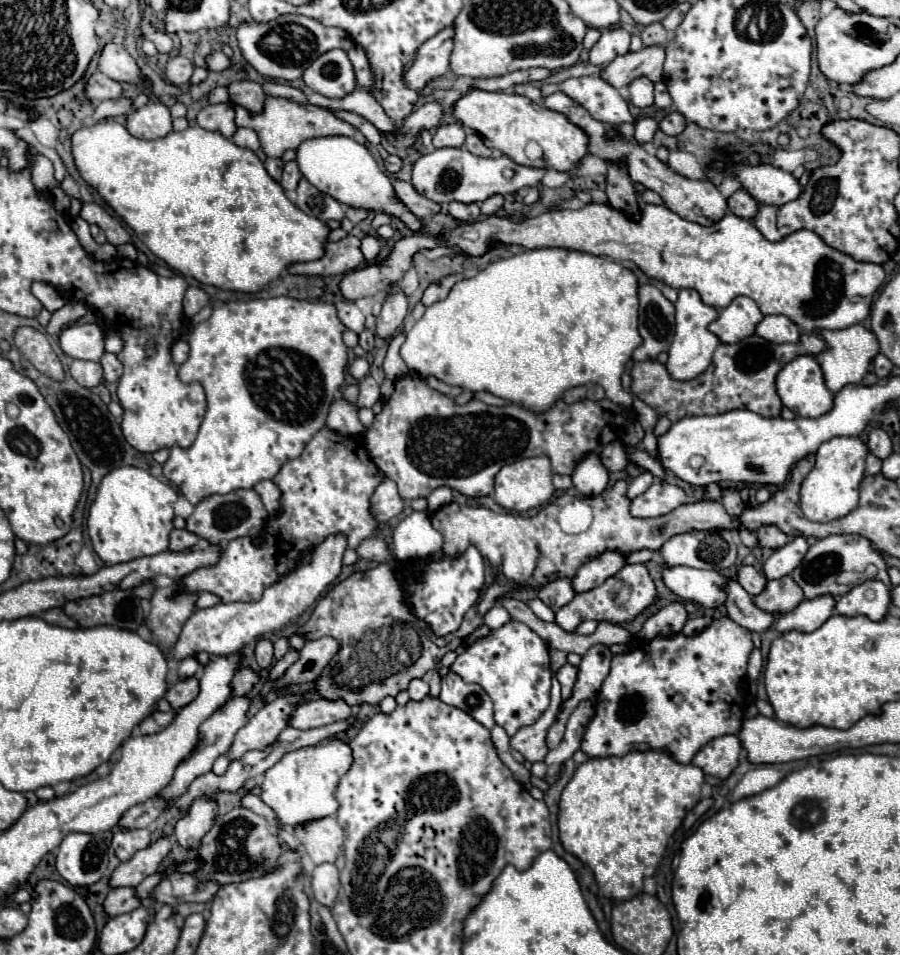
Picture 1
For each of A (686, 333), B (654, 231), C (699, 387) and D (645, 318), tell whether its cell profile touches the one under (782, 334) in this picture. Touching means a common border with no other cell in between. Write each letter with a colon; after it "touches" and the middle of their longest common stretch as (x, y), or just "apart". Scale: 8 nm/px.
A: apart
B: touches (786, 317)
C: touches (777, 343)
D: apart

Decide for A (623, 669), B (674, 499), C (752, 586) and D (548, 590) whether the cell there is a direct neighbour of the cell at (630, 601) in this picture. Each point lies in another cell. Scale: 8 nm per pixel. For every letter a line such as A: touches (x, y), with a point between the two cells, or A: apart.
A: apart
B: apart
C: apart
D: touches (568, 603)

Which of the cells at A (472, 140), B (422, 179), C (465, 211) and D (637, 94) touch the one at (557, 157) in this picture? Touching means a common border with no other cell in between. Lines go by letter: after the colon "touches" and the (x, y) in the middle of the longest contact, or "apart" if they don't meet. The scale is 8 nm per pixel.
A: touches (481, 139)
B: touches (521, 163)
C: apart
D: apart

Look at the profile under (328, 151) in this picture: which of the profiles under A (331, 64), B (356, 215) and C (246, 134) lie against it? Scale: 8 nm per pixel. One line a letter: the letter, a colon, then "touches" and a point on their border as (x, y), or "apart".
A: apart
B: touches (358, 206)
C: apart

